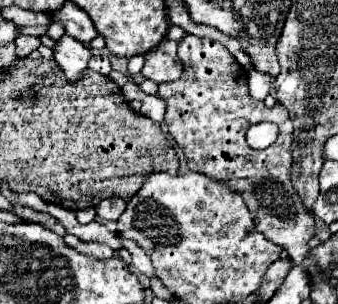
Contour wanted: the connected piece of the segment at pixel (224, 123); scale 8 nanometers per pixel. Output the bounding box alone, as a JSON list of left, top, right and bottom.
[157,32,315,264]

